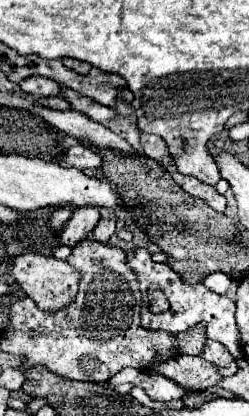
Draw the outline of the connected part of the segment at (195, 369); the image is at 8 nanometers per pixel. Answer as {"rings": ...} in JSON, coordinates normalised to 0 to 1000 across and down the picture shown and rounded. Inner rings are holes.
{"rings":[[[703,856],[647,875],[631,875],[590,901],[647,899],[703,923],[735,928],[759,942],[815,942],[847,928],[871,928],[888,904],[871,904],[871,885],[799,856]]]}

